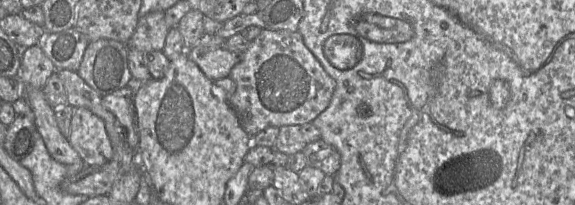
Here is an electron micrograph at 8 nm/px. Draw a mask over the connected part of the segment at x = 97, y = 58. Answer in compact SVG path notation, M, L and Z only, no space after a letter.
M115 40L89 42L77 73L104 97L133 84L127 53L127 45Z

